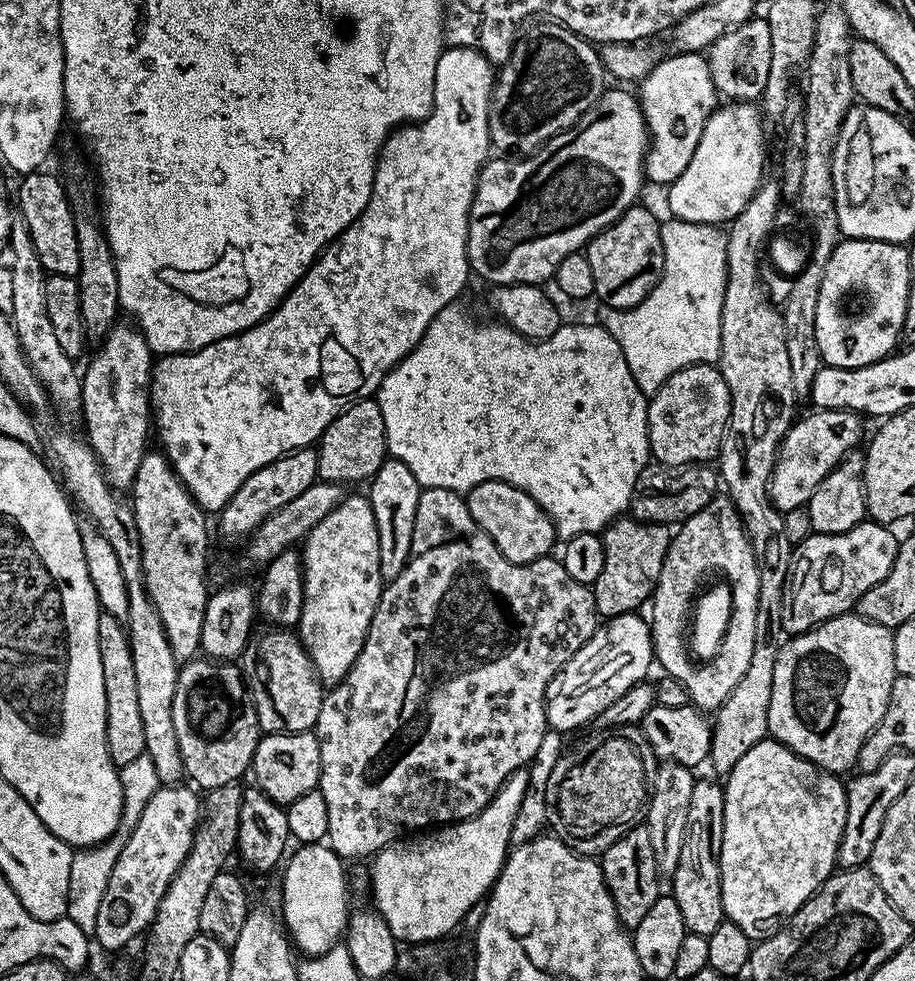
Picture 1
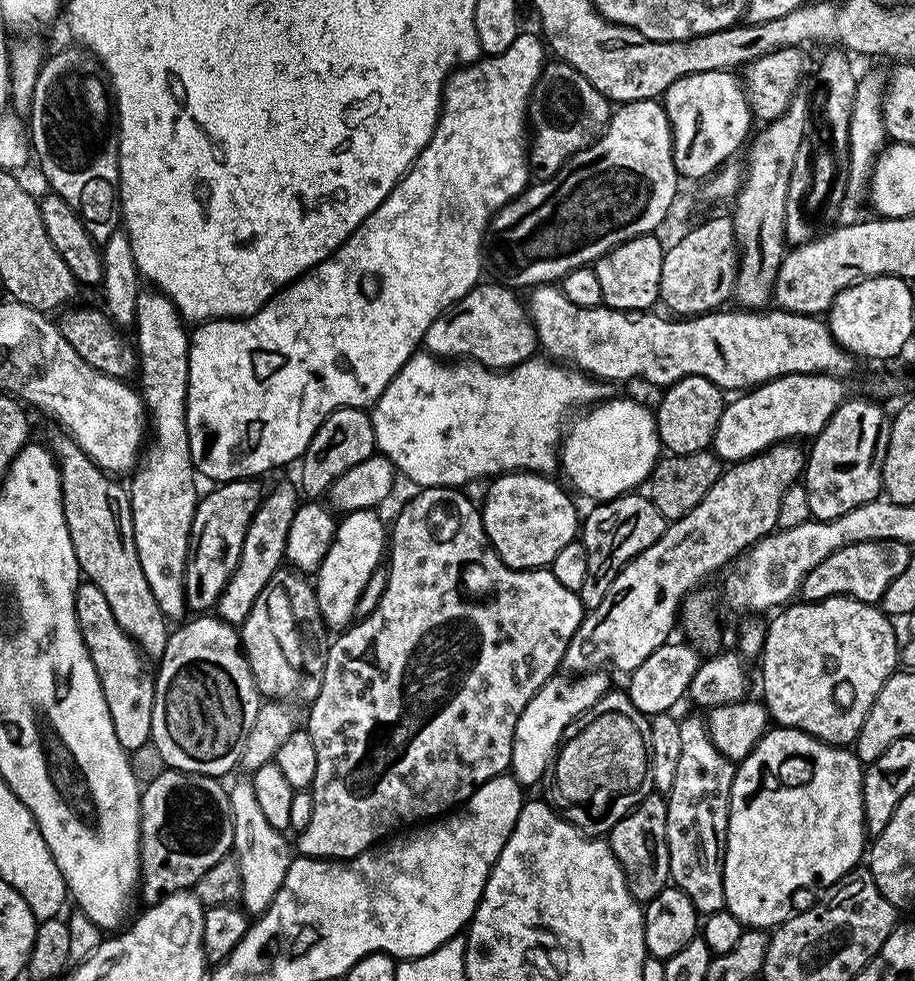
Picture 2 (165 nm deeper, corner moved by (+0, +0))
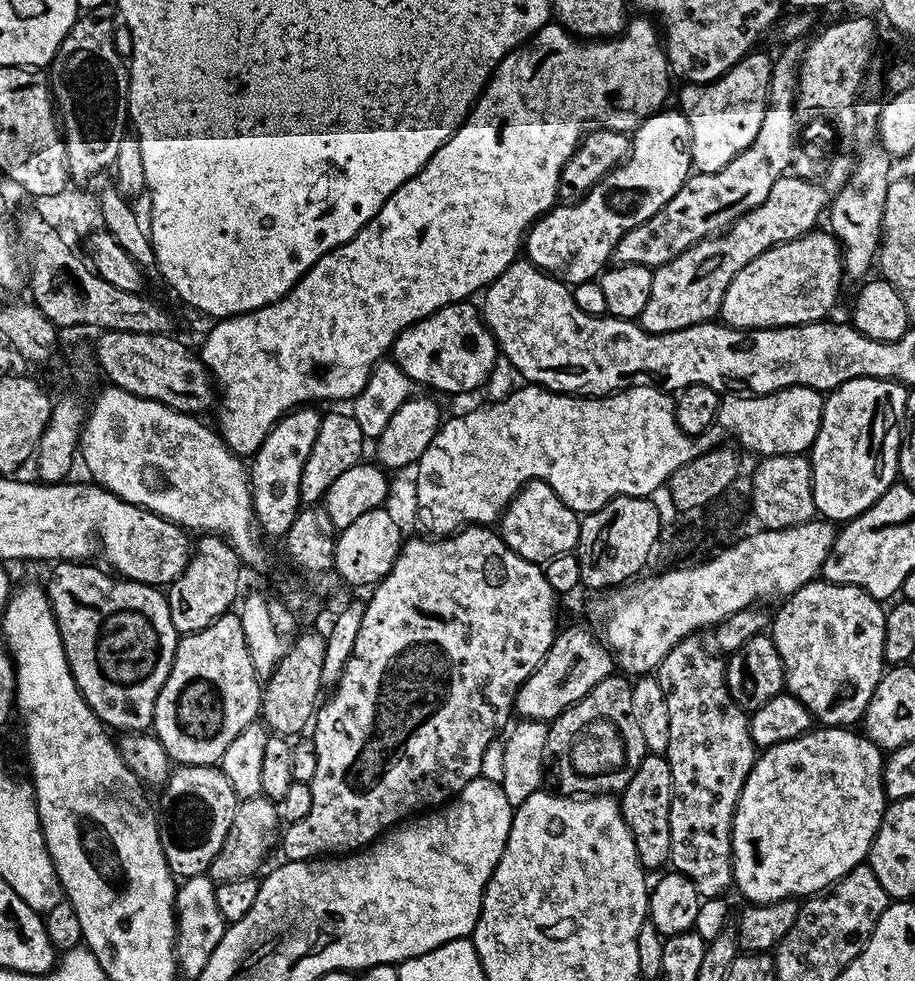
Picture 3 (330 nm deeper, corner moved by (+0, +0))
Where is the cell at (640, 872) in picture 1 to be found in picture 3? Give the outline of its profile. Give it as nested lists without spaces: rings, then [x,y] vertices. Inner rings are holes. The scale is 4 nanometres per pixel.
[[[646,754],[634,770],[634,778],[619,793],[620,813],[634,838],[634,850],[645,870],[663,869],[670,860],[670,802],[674,794],[674,778],[670,774],[667,755]]]

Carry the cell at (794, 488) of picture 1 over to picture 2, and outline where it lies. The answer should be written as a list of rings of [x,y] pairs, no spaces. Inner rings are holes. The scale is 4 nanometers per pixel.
[[[796,442],[774,444],[748,460],[725,467],[720,480],[710,486],[710,494],[690,514],[671,521],[662,538],[642,550],[610,582],[606,598],[590,609],[574,638],[570,638],[563,671],[583,674],[617,668],[623,674],[631,674],[658,646],[669,643],[668,635],[675,624],[677,627],[684,600],[699,585],[696,583],[723,564],[731,565],[736,555],[747,553],[753,544],[777,531],[782,494],[804,475],[806,452],[800,446]]]

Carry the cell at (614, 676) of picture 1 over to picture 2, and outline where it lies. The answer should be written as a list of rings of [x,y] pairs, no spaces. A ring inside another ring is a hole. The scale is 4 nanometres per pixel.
[[[601,670],[599,672],[586,672],[577,675],[575,678],[553,678],[547,680],[526,702],[526,710],[522,710],[522,718],[518,718],[518,726],[514,726],[514,746],[512,747],[512,767],[511,775],[526,788],[536,783],[544,774],[549,771],[550,765],[556,755],[556,749],[560,746],[560,741],[564,738],[566,726],[574,722],[598,698],[602,698],[610,691],[608,684],[609,673]]]

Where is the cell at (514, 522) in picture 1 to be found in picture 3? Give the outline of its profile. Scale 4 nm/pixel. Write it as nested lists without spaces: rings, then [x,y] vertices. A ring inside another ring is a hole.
[[[532,480],[506,506],[498,521],[498,531],[514,554],[543,565],[575,549],[580,537],[580,522],[578,513],[566,506],[566,502],[554,494],[550,485],[541,480]]]

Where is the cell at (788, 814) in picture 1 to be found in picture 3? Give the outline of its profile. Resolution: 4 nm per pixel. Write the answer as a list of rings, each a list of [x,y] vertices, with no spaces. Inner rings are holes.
[[[820,726],[804,736],[794,738],[790,742],[782,742],[773,748],[763,749],[757,755],[746,782],[742,786],[742,794],[736,803],[736,813],[732,819],[732,882],[735,891],[745,896],[745,901],[754,904],[769,904],[779,900],[793,898],[811,898],[823,893],[841,880],[850,870],[865,863],[868,851],[872,849],[872,840],[880,829],[880,820],[884,817],[886,797],[884,794],[884,761],[882,749],[872,743],[867,736],[848,726]]]

